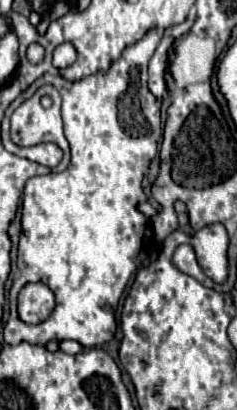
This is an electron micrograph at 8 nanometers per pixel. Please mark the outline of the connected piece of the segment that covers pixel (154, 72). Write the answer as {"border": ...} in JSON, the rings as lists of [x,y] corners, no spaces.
{"border":[[[187,19],[185,23],[179,23],[177,27],[169,27],[169,31],[163,31],[161,43],[157,45],[151,61],[149,61],[149,89],[151,93],[161,99],[167,93],[167,83],[165,83],[165,69],[169,65],[169,49],[177,37],[187,33],[191,29],[191,21]]]}

